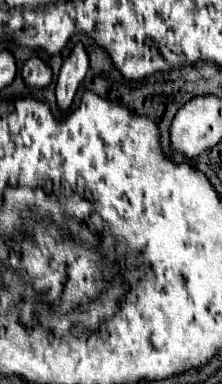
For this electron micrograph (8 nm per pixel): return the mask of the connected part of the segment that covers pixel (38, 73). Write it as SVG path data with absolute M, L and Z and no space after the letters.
M31 57L23 65L23 79L31 89L39 89L51 83L51 67L39 57Z

